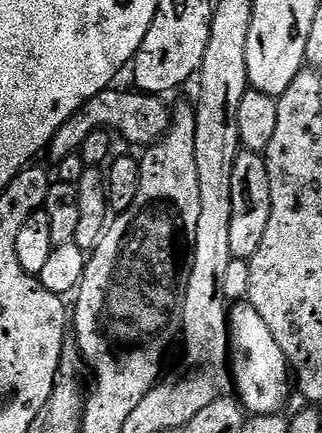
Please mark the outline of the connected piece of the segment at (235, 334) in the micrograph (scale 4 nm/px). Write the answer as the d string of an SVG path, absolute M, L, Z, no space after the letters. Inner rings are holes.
M238 302L229 309L228 323L230 325L230 347L228 363L232 373L232 384L237 395L244 401L245 407L253 415L268 416L283 411L282 407L290 400L292 392L292 373L286 360L284 350L276 346L276 338L272 338L272 330L256 306L248 302Z

